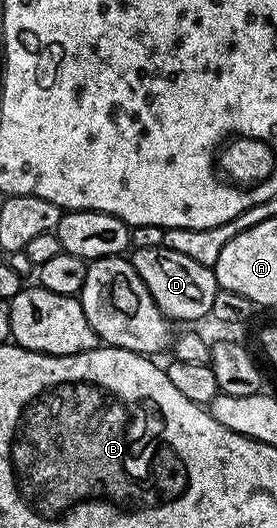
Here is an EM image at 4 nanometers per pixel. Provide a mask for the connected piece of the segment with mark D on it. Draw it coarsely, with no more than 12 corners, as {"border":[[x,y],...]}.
{"border":[[164,246],[132,262],[167,320],[210,315],[211,268]]}

